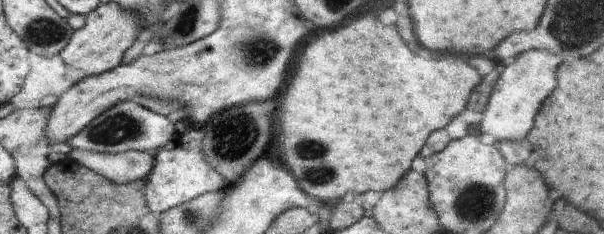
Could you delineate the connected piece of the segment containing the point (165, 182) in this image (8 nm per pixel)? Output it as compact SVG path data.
M186 129L184 133L178 133L168 143L161 147L155 155L155 162L146 179L144 179L143 192L148 209L156 215L168 211L170 207L176 207L184 201L190 201L198 197L200 193L218 191L222 185L222 177L204 161L200 153L200 141L202 133L200 129Z

